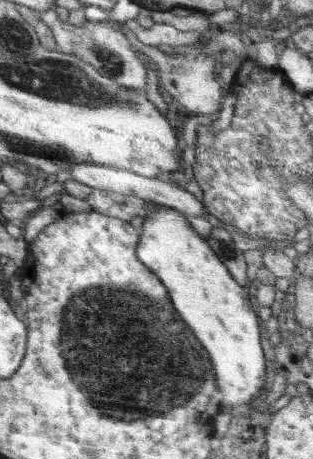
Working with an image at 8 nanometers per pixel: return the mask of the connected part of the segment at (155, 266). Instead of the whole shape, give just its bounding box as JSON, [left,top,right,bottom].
[136,208,265,417]

